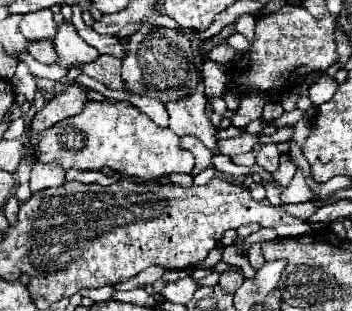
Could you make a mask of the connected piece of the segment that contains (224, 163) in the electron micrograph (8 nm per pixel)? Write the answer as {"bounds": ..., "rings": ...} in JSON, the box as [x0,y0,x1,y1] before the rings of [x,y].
{"bounds":[213,155,276,186],"rings":[[[215,155],[213,157],[213,165],[216,170],[233,176],[246,176],[250,172],[258,172],[262,179],[276,186],[276,182],[274,182],[272,175],[257,164],[254,166],[238,166],[233,164],[228,156]]]}

